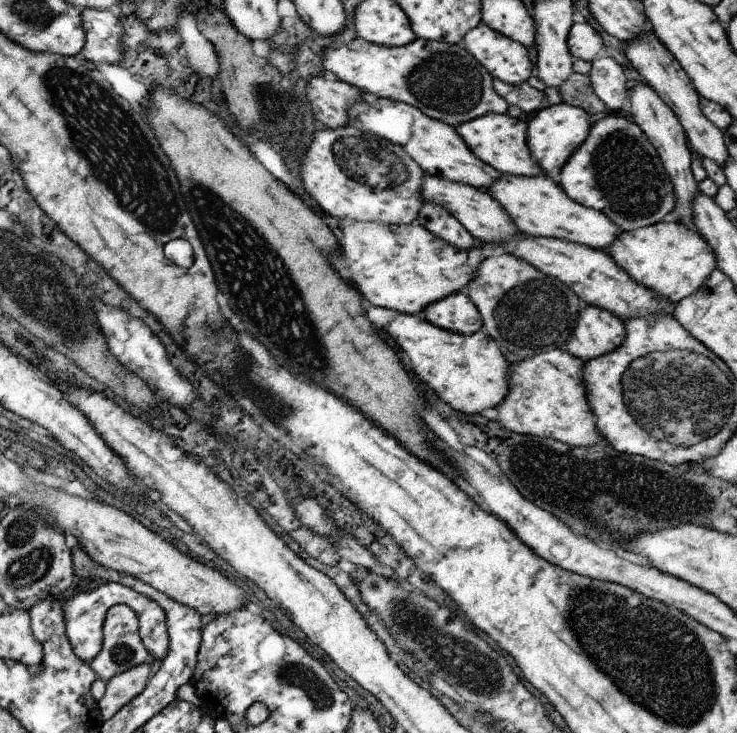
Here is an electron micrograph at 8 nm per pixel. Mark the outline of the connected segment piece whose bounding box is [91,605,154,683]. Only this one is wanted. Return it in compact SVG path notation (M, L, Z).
M117 605L108 612L108 618L104 622L104 642L100 654L96 655L91 663L92 670L105 683L113 679L117 674L129 671L130 668L140 664L154 662L153 653L146 647L140 634L140 621L133 610L126 605Z

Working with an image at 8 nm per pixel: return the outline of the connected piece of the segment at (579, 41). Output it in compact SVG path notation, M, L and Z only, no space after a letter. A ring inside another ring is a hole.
M585 22L573 23L568 33L568 50L574 60L593 61L604 47L600 34Z

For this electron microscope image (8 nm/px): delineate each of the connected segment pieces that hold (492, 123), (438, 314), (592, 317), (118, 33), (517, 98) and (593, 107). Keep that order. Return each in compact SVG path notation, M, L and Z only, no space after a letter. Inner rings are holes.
M488 113L484 116L469 120L455 127L464 144L474 156L478 156L482 162L490 164L490 167L509 175L533 177L542 176L542 168L534 162L534 156L528 148L528 121L522 121L518 117L511 117L507 113Z
M466 292L450 294L426 306L420 315L434 326L464 336L470 336L484 326L479 310Z
M586 305L577 316L575 333L565 349L585 363L622 346L626 328L621 318L597 306Z
M85 8L82 12L86 29L86 46L82 54L95 65L96 62L104 62L104 64L120 62L124 56L123 21L107 9Z
M494 79L492 86L509 105L514 104L524 112L535 114L550 106L545 92L530 86L526 82L514 86Z
M573 72L568 80L560 84L559 93L563 103L580 107L590 116L609 112L604 102L596 96L590 84L589 75Z

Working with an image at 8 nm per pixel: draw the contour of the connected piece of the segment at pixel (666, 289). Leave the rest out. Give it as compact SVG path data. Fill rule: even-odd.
M671 218L630 232L622 231L621 236L616 236L614 244L610 244L606 253L632 280L636 280L638 284L642 284L648 290L654 290L660 298L666 298L672 304L678 304L687 296L698 292L712 272L718 269L716 256L714 256L712 248L706 244L702 234L694 232L686 224Z

